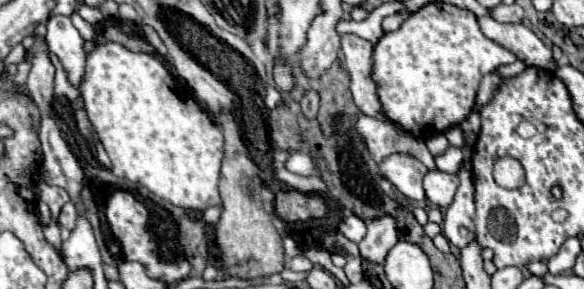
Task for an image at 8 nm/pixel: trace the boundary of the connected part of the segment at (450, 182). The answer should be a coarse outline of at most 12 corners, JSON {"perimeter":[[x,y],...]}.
{"perimeter":[[428,171],[424,191],[436,207],[448,207],[460,181],[456,173]]}

